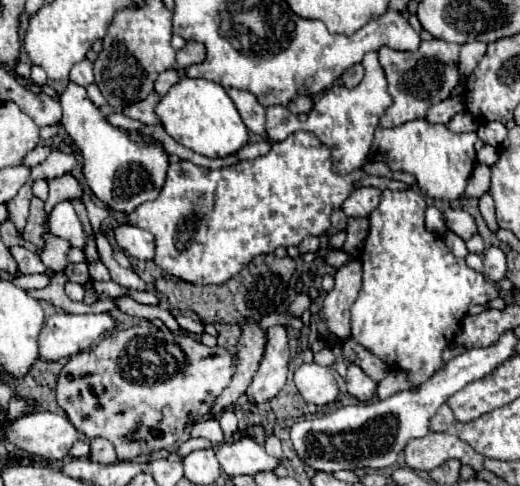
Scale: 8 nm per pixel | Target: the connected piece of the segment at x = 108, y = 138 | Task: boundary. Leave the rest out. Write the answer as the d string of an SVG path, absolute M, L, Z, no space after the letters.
M70 82L68 88L60 94L60 106L64 110L62 116L62 126L66 128L68 136L72 138L78 154L82 156L82 174L84 174L84 182L90 188L90 192L104 202L106 206L110 206L112 210L130 214L134 212L138 206L142 206L144 202L152 202L158 198L160 190L164 188L164 180L166 180L166 170L170 166L168 162L168 152L154 140L136 140L132 134L128 134L126 130L114 126L108 122L108 118L104 116L104 112L86 96L86 88Z

